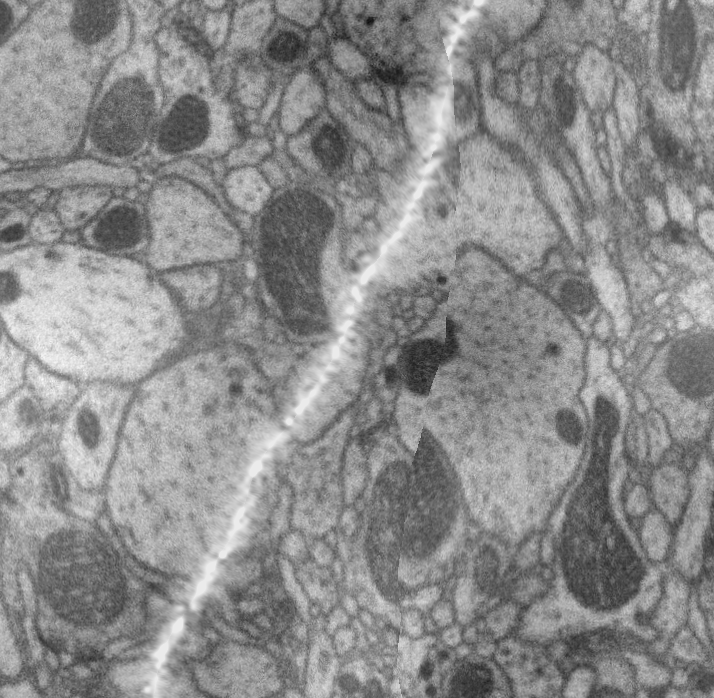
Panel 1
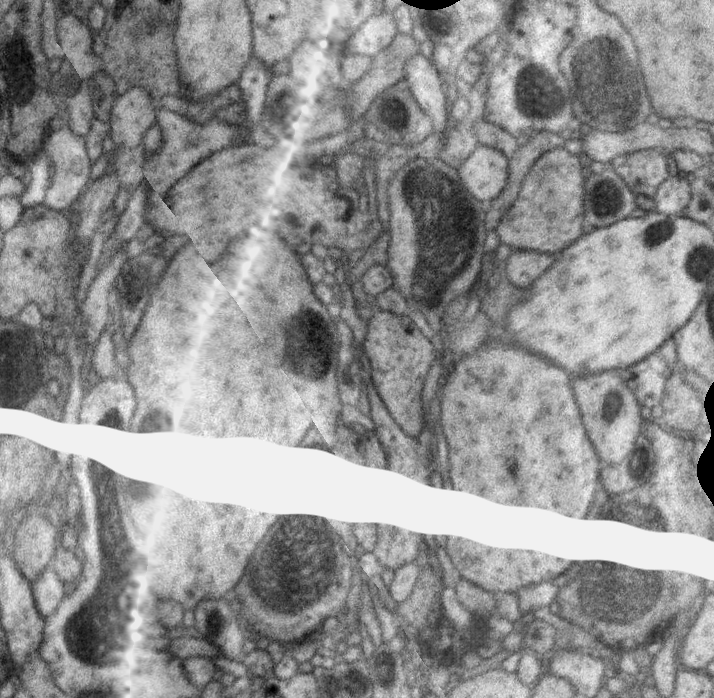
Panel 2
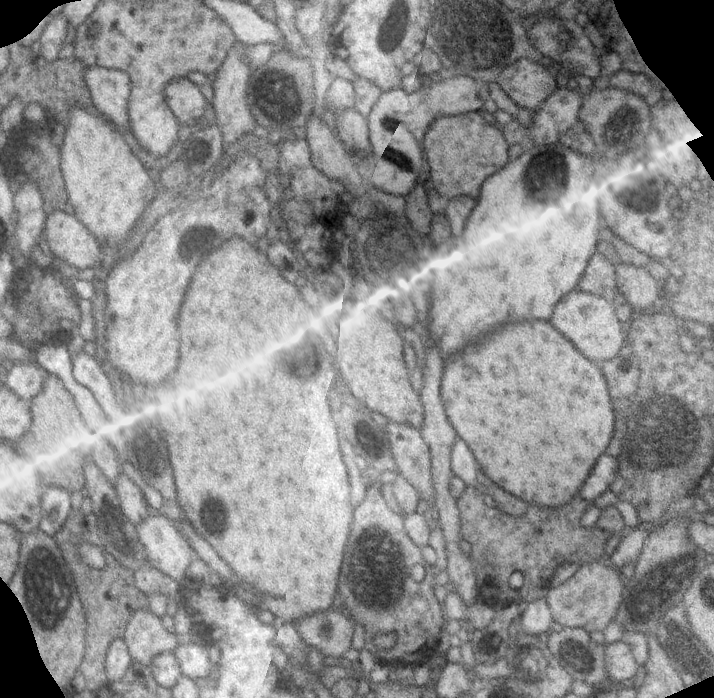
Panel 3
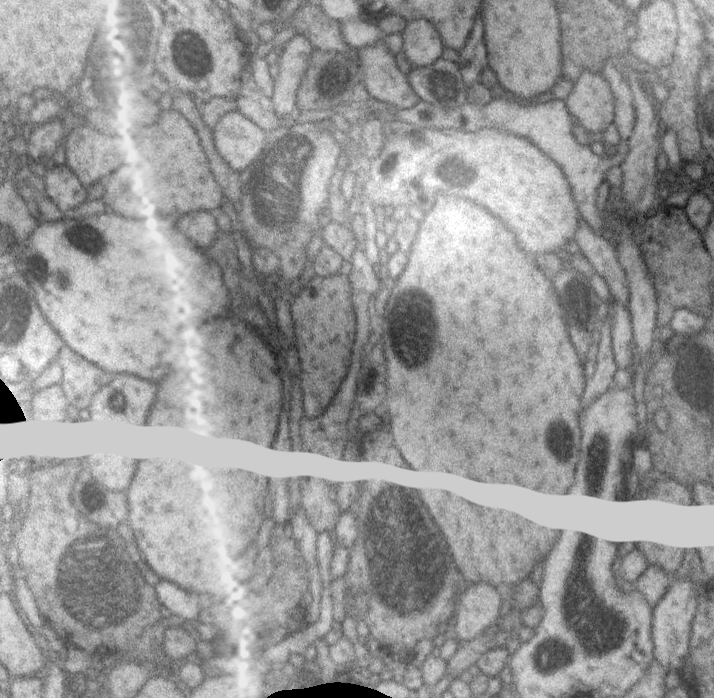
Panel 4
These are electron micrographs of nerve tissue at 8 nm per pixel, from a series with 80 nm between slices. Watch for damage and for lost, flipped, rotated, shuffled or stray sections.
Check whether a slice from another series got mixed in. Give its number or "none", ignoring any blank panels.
none

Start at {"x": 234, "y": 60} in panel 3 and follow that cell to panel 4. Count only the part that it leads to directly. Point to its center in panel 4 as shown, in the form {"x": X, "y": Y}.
{"x": 380, "y": 76}

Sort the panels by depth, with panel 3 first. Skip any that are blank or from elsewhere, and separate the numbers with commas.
3, 4, 2, 1

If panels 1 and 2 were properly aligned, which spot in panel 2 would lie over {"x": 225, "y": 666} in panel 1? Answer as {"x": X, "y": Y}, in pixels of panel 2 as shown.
{"x": 506, "y": 689}

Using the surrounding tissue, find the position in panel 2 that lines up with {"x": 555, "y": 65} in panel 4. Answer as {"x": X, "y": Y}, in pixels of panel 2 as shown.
{"x": 172, "y": 84}

